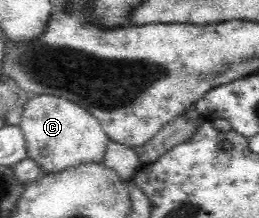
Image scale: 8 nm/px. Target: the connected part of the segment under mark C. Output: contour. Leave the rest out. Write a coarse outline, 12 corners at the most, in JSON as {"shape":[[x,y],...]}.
{"shape":[[53,94],[28,97],[19,121],[44,175],[102,162],[97,118]]}

